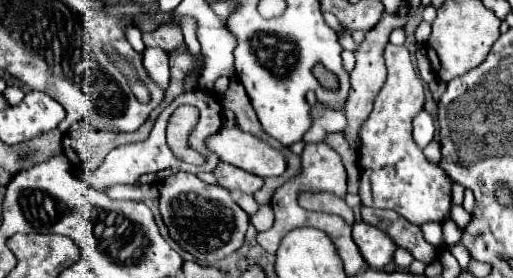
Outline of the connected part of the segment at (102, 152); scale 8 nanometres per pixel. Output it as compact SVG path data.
M159 106L149 114L149 120L133 134L121 134L121 132L99 132L99 130L93 130L87 122L77 122L69 128L67 132L67 138L69 138L69 144L71 144L71 150L77 152L77 156L81 158L83 162L83 168L87 172L93 172L103 156L107 156L109 150L121 146L121 144L129 144L129 142L141 142L149 136L157 116L161 114Z

